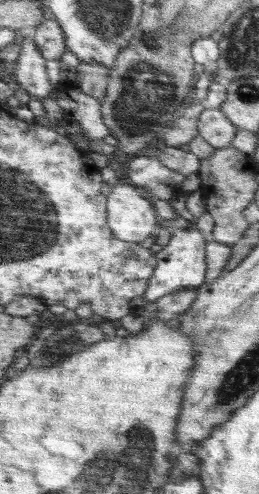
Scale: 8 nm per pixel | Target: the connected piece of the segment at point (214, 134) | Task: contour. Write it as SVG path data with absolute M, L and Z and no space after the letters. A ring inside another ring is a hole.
M204 109L197 124L198 136L201 136L215 149L231 145L237 128L220 109Z

